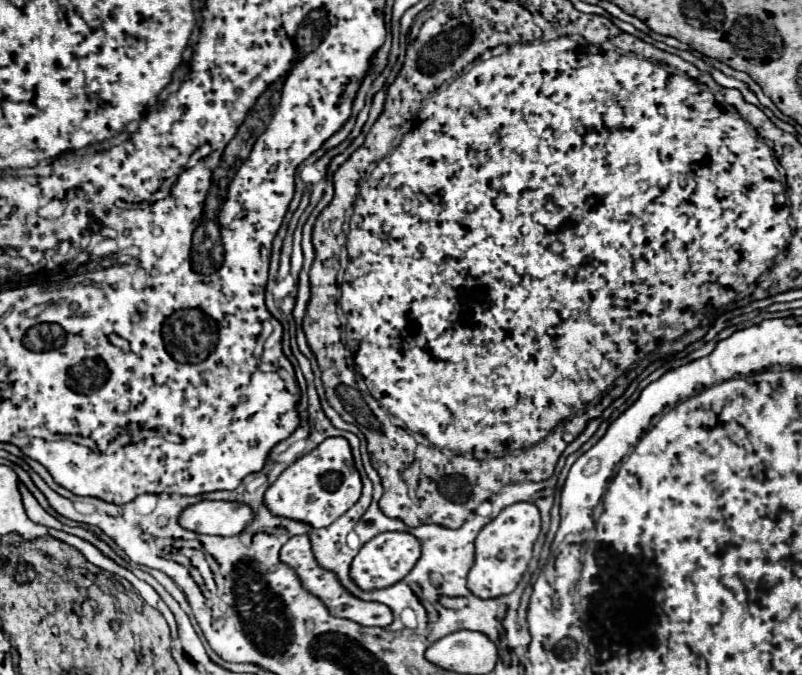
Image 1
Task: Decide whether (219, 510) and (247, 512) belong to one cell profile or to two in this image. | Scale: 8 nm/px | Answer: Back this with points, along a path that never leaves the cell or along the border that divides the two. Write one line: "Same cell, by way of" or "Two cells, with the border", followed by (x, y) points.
Same cell, by way of (233, 517)

